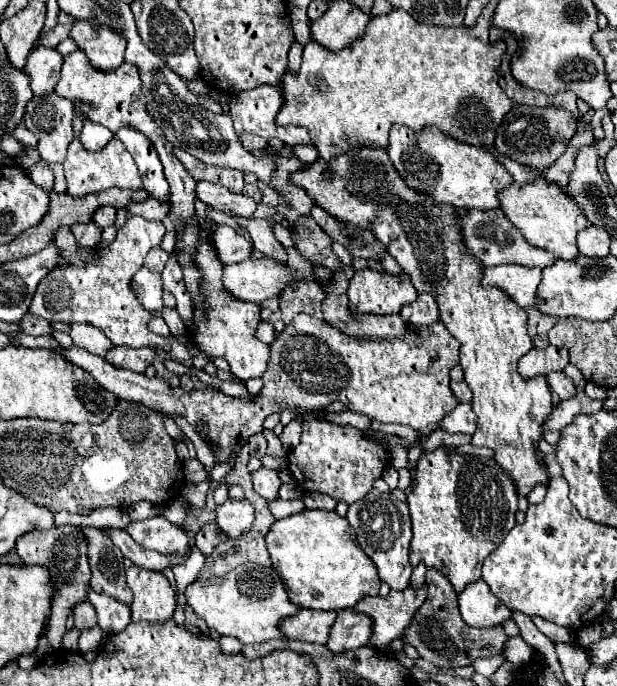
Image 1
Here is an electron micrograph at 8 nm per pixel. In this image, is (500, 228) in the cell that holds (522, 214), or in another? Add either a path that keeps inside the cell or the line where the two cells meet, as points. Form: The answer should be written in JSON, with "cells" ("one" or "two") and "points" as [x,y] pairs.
{"cells":"two","points":[[499,207],[504,216],[516,226],[522,233],[522,236],[532,246],[553,252],[557,259]]}

